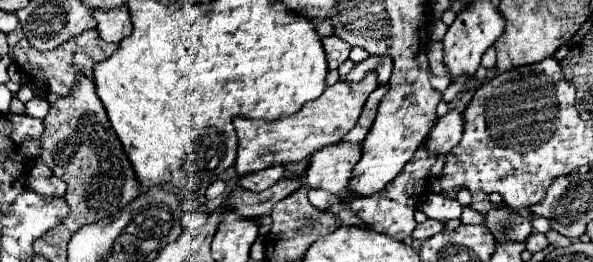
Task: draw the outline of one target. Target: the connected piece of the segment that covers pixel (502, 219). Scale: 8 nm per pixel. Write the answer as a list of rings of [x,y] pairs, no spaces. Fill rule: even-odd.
[[[473,194],[471,208],[485,214],[485,226],[493,234],[495,242],[525,242],[533,232],[531,220],[521,216],[509,216],[507,210],[491,204],[487,194]]]

